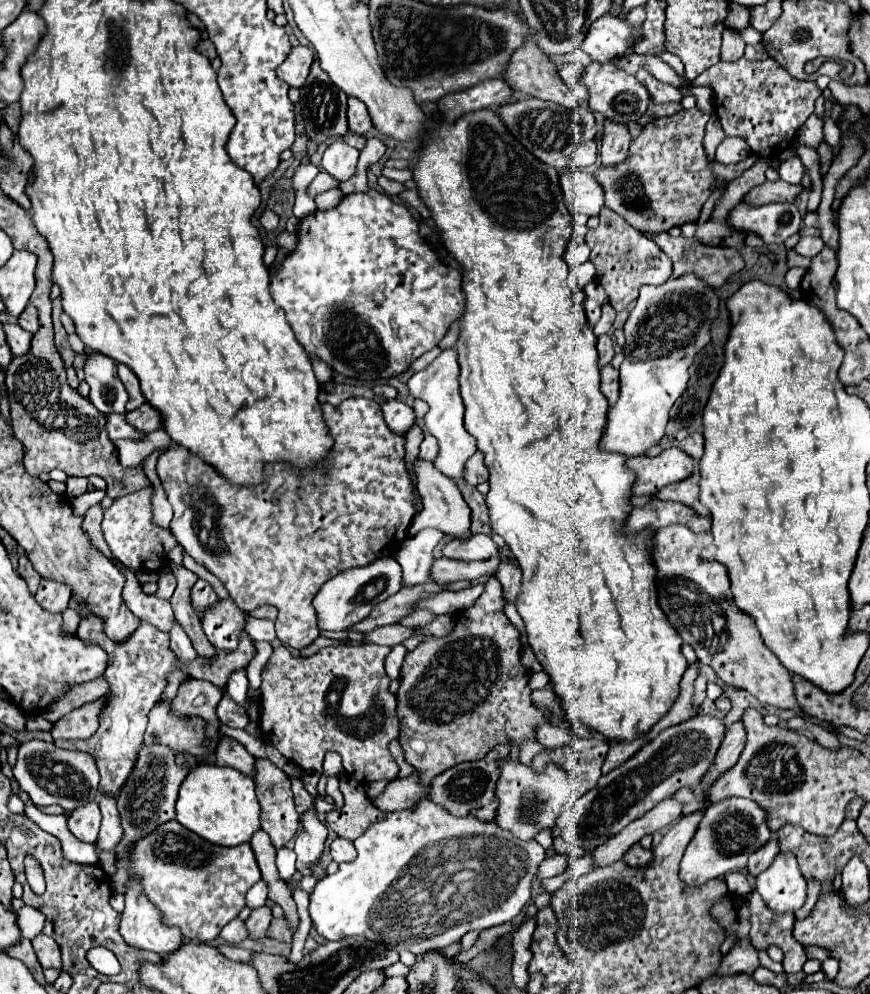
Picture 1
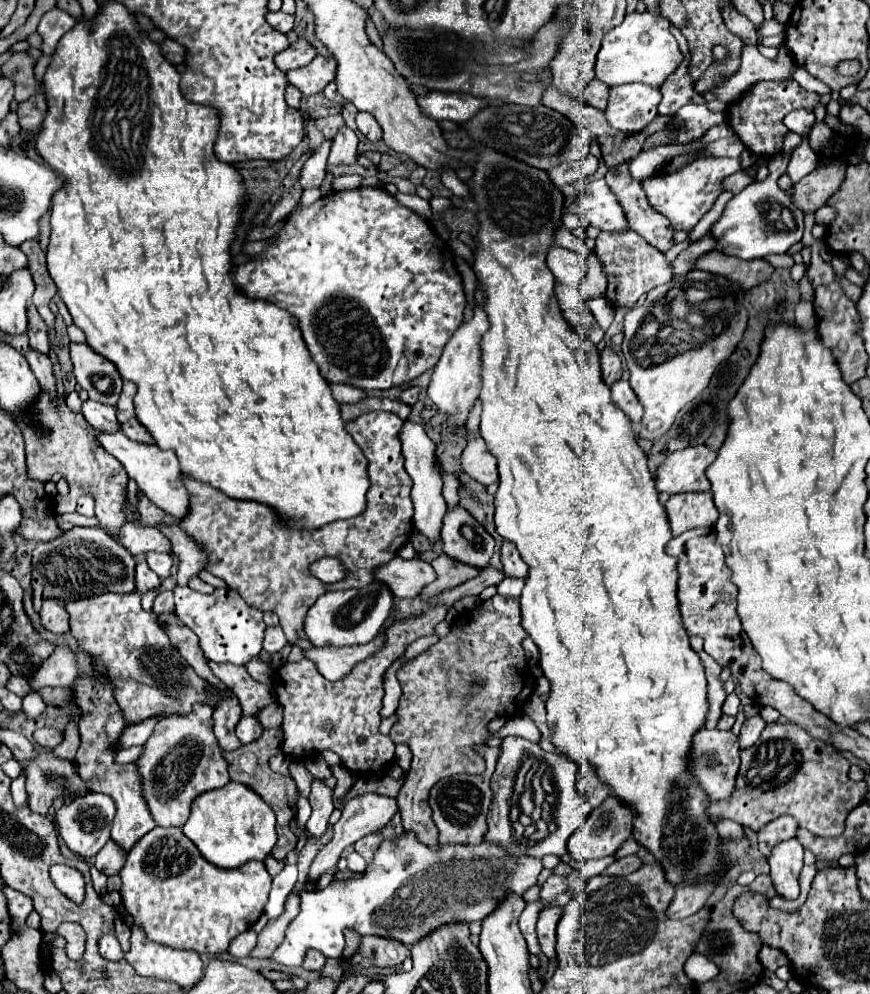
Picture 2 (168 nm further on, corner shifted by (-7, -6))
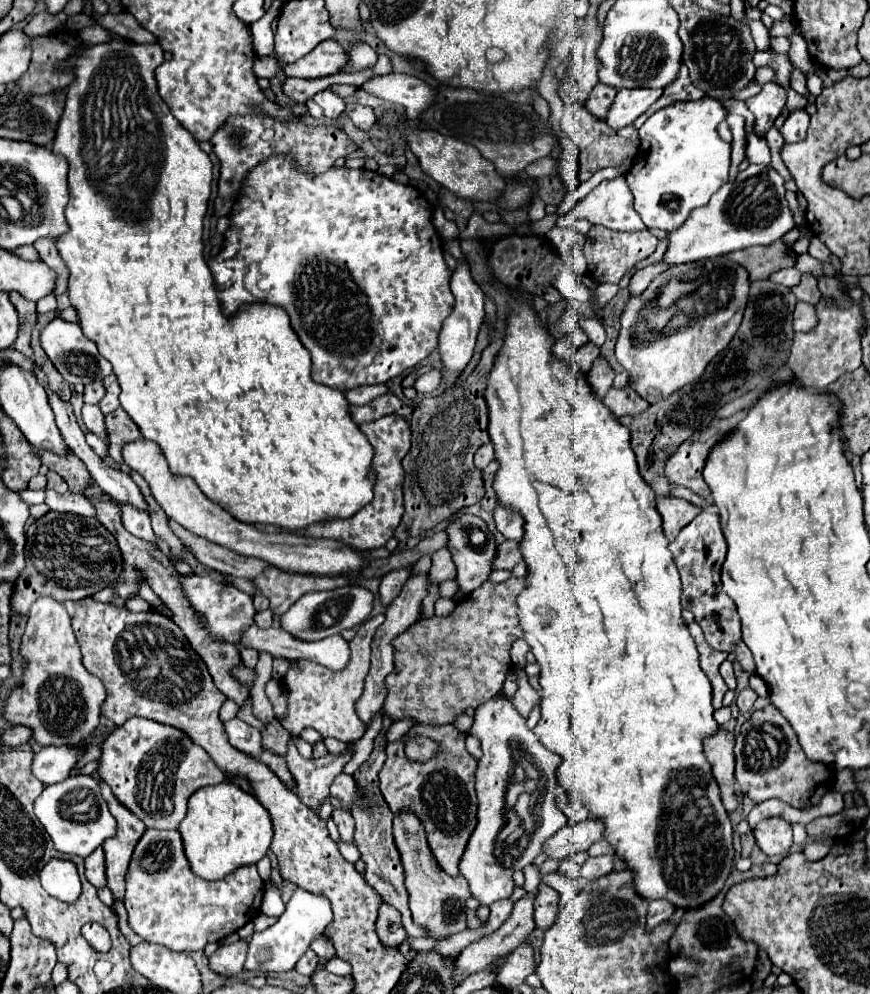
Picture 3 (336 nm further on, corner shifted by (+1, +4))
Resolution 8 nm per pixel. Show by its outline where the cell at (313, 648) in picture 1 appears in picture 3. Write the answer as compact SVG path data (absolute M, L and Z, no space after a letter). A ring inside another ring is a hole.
M275 657L273 660L272 677L282 679L290 667L290 660L283 657Z

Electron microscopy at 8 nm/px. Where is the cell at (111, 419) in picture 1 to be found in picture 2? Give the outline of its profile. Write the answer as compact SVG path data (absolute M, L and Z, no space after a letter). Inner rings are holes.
M85 400L81 412L97 432L107 432L107 434L119 432L121 424L115 418L113 406L105 406L105 404L99 404L99 402L93 402L93 400Z

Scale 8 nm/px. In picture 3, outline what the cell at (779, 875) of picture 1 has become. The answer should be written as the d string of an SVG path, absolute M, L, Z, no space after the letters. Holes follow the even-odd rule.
M777 816L763 820L761 824L757 824L757 828L753 830L757 846L765 852L765 854L779 854L779 852L789 852L789 848L793 846L793 838L791 838L791 824L787 820L781 820Z

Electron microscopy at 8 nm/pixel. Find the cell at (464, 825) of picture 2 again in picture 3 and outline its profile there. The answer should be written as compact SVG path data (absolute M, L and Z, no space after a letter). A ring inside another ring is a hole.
M415 724L409 728L409 732L397 740L397 742L389 742L387 744L387 760L379 772L379 788L381 794L385 798L385 802L389 804L393 814L403 814L403 812L413 812L417 814L417 818L421 820L421 824L425 826L427 832L427 842L429 848L439 864L439 868L443 872L447 872L449 876L457 876L459 874L459 862L461 856L465 852L465 846L469 842L469 836L473 834L473 828L477 826L477 796L475 796L475 768L477 762L475 758L465 750L465 732L457 730L453 724L443 724L443 726L421 726ZM413 736L429 736L431 740L439 742L439 750L437 756L433 756L427 762L413 762L405 756L405 742L407 738Z

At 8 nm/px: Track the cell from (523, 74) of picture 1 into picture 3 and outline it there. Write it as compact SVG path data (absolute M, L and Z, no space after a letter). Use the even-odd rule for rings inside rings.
M583 108L581 130L567 130L567 134L581 150L581 168L579 168L581 182L587 182L601 168L623 166L625 160L629 156L635 156L635 152L639 148L639 136L637 136L637 130L633 126L621 128L621 130L613 130L613 128L607 126L605 120L597 120L593 114L589 114L587 108Z

